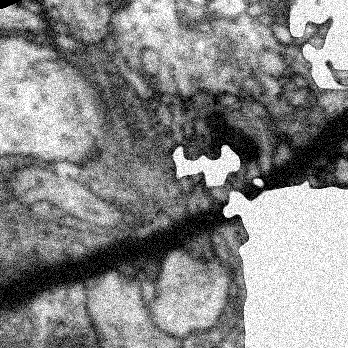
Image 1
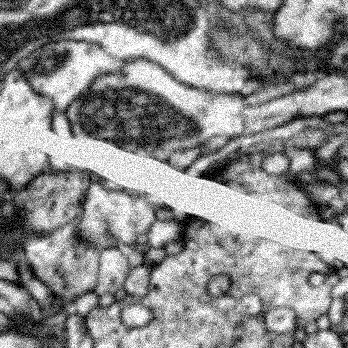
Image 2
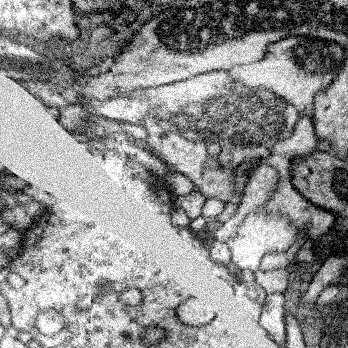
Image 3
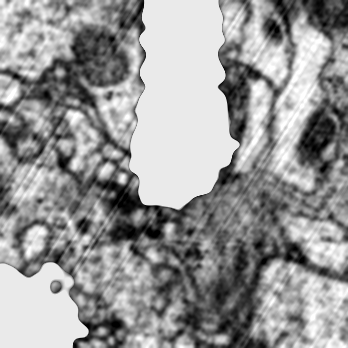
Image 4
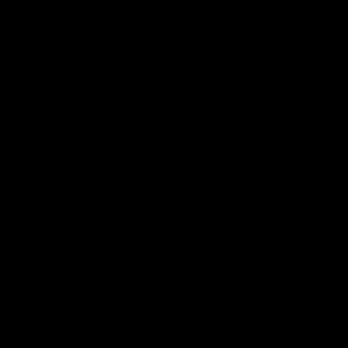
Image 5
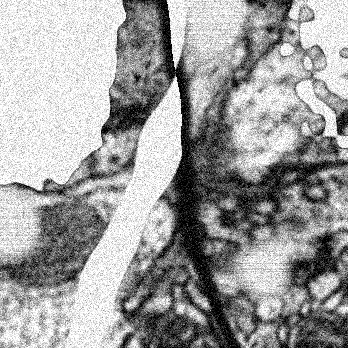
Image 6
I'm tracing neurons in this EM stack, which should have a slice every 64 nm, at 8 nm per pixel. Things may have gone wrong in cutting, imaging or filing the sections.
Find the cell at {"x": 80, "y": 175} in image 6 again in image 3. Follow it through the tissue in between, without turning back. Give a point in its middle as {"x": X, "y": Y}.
{"x": 340, "y": 114}

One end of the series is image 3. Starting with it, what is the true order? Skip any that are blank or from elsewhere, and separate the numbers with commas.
3, 2, 4, 1, 6

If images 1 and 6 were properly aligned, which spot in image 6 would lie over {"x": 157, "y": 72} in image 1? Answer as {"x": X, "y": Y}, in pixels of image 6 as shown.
{"x": 300, "y": 196}

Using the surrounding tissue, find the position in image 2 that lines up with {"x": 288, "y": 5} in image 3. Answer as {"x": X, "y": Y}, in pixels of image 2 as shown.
{"x": 86, "y": 4}

